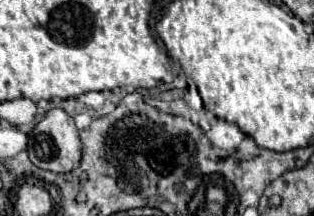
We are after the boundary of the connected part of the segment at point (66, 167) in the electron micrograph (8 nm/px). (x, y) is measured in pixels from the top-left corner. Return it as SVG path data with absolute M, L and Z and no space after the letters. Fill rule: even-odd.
M53 108L45 114L45 118L29 132L29 160L49 172L71 172L79 166L81 160L81 140L79 140L79 130L73 122L73 118L61 110Z

